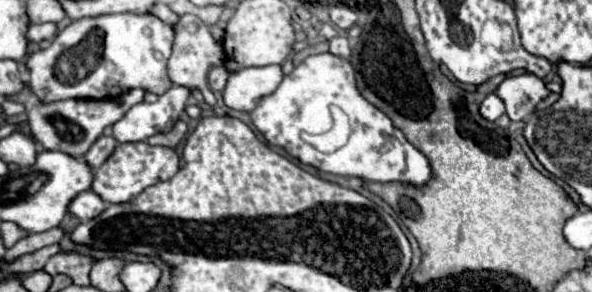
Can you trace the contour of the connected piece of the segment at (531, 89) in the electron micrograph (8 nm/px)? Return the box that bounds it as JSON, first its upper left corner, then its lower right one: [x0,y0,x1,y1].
[496,72,548,122]

